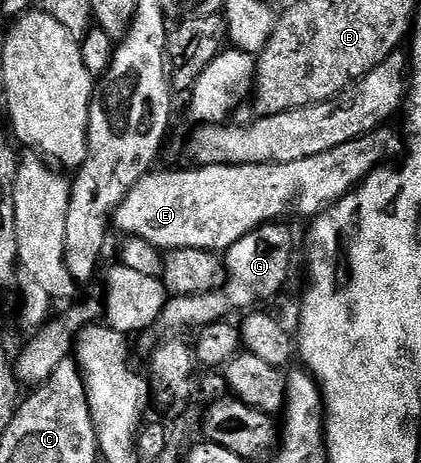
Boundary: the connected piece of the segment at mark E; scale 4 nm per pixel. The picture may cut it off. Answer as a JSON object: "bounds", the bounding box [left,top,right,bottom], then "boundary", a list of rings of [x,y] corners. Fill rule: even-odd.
{"bounds":[113,129,401,252],"boundary":[[[375,129],[349,143],[293,163],[227,163],[216,166],[196,165],[193,170],[156,169],[144,174],[143,178],[137,180],[137,184],[133,184],[133,188],[129,188],[129,192],[113,211],[114,229],[116,226],[117,229],[124,230],[124,235],[148,241],[163,252],[181,248],[225,252],[250,230],[272,220],[282,219],[279,217],[290,206],[295,206],[297,213],[304,214],[307,220],[311,220],[334,206],[344,195],[350,194],[354,187],[382,163],[379,162],[382,158],[391,158],[401,150],[401,138],[387,129]]]}

